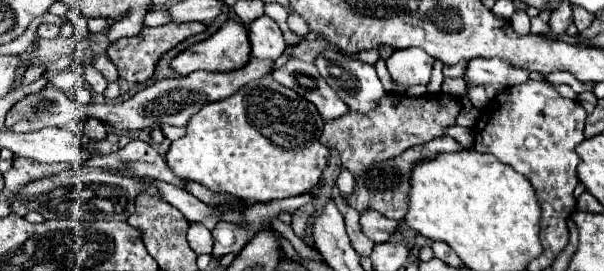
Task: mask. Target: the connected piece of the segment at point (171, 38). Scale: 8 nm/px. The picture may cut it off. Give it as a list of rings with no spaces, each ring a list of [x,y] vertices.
[[[170,22],[166,26],[156,26],[156,28],[150,28],[150,26],[144,26],[140,34],[136,36],[126,36],[126,38],[120,38],[116,42],[110,44],[108,48],[108,58],[112,60],[112,64],[118,68],[118,74],[120,78],[124,80],[130,80],[130,82],[146,82],[152,72],[154,72],[154,66],[160,58],[162,52],[168,52],[170,48],[174,48],[178,42],[186,40],[188,36],[194,36],[194,34],[200,34],[206,30],[206,24],[202,22]]]

